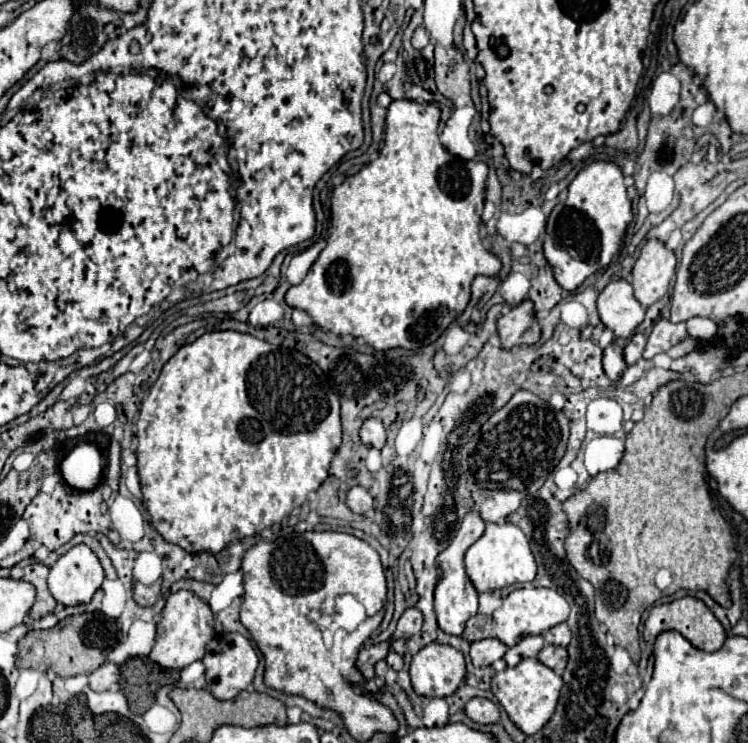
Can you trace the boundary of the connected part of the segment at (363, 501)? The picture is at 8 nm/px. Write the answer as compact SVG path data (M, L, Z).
M356 485L356 487L352 487L352 489L348 491L346 505L348 505L354 513L364 515L364 513L368 513L368 511L374 507L374 499L372 499L372 495L368 493L368 489Z

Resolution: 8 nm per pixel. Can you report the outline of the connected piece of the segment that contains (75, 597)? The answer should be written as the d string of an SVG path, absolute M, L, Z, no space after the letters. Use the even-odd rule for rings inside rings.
M74 545L62 555L48 575L48 589L62 605L90 603L104 581L104 569L88 545Z

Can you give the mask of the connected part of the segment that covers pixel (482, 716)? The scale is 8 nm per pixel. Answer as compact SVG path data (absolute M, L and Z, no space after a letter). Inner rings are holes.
M474 697L466 703L464 707L466 715L476 721L476 723L482 723L482 725L490 725L490 723L498 723L500 719L500 711L498 707L490 701L490 699L480 699L480 697Z

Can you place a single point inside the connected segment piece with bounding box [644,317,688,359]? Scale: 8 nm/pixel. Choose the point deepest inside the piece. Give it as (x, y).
(665, 334)

